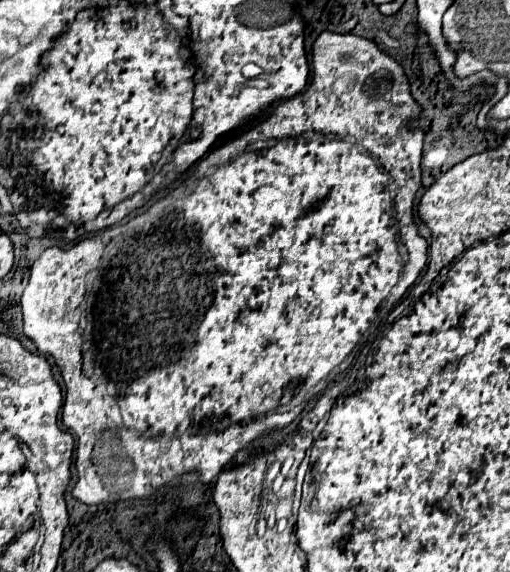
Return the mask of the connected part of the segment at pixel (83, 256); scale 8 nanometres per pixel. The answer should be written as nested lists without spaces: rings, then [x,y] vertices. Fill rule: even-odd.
[[[321,32],[319,36],[317,36],[317,40],[315,40],[315,44],[313,44],[313,80],[311,80],[311,84],[309,84],[309,88],[307,90],[303,90],[303,92],[299,92],[297,96],[293,96],[293,98],[287,98],[287,100],[279,100],[279,102],[275,102],[269,110],[267,110],[267,114],[263,116],[263,118],[259,118],[255,124],[251,124],[251,126],[247,126],[247,128],[243,128],[239,134],[237,134],[237,152],[239,150],[243,150],[247,144],[251,144],[251,142],[255,142],[255,140],[263,140],[263,138],[273,138],[271,142],[269,140],[265,140],[265,142],[261,142],[261,144],[255,144],[255,146],[251,146],[251,148],[245,148],[239,156],[235,156],[233,160],[229,160],[229,162],[225,162],[225,164],[221,164],[221,166],[213,166],[213,164],[205,164],[205,166],[195,166],[193,168],[193,172],[191,172],[191,176],[185,180],[185,182],[181,182],[179,186],[177,186],[177,190],[173,190],[173,192],[169,192],[165,198],[161,198],[161,200],[157,200],[151,208],[147,208],[143,214],[137,214],[135,218],[131,218],[127,224],[123,224],[123,226],[117,226],[119,228],[119,234],[115,234],[115,236],[111,236],[109,238],[109,232],[107,234],[93,234],[93,236],[89,236],[89,238],[85,238],[85,240],[81,240],[81,242],[77,242],[77,244],[73,244],[73,246],[49,246],[37,260],[35,260],[35,264],[31,266],[31,278],[29,278],[29,284],[27,284],[27,288],[25,288],[25,292],[23,292],[23,296],[21,296],[21,310],[23,310],[23,333],[27,338],[31,338],[35,344],[37,344],[37,350],[39,352],[43,352],[43,354],[51,354],[53,358],[55,358],[55,364],[59,366],[59,370],[61,370],[61,376],[63,376],[63,380],[65,380],[65,386],[67,386],[67,394],[65,394],[65,400],[63,400],[63,424],[77,436],[77,442],[79,442],[79,446],[77,446],[77,462],[75,462],[75,466],[77,466],[77,472],[79,472],[79,480],[77,480],[77,484],[73,486],[73,496],[77,498],[77,500],[81,500],[83,504],[87,504],[87,506],[103,506],[103,504],[113,504],[113,502],[121,502],[121,500],[131,500],[131,498],[137,498],[137,500],[149,500],[159,488],[163,488],[167,482],[171,482],[173,478],[181,478],[181,476],[185,476],[185,474],[189,474],[189,472],[195,472],[197,476],[199,476],[199,482],[201,484],[209,484],[209,482],[213,482],[223,470],[225,470],[225,466],[235,458],[235,454],[241,450],[241,448],[245,448],[247,444],[251,444],[253,440],[257,440],[259,436],[263,436],[263,434],[267,434],[267,432],[273,432],[273,430],[279,430],[279,428],[285,428],[289,422],[293,422],[301,412],[303,412],[303,408],[305,408],[305,404],[311,400],[311,392],[313,389],[319,384],[321,381],[329,380],[331,376],[336,376],[346,369],[348,369],[355,361],[357,351],[359,350],[359,345],[361,344],[361,340],[363,334],[367,332],[367,328],[371,326],[371,322],[375,320],[375,316],[377,316],[377,308],[379,308],[379,304],[381,304],[381,300],[385,300],[387,296],[387,300],[385,300],[385,312],[389,312],[403,296],[405,296],[405,292],[413,286],[413,282],[417,282],[417,278],[421,276],[421,272],[423,272],[423,268],[425,268],[425,262],[427,262],[427,242],[425,242],[425,238],[421,238],[419,236],[419,230],[417,230],[417,224],[415,224],[415,220],[413,220],[413,200],[415,200],[415,194],[417,194],[417,190],[421,188],[421,156],[423,156],[423,138],[425,138],[425,132],[421,130],[421,128],[413,128],[411,126],[411,122],[415,122],[415,120],[419,120],[419,116],[421,116],[421,112],[423,112],[423,108],[413,100],[413,96],[411,96],[411,86],[409,86],[409,78],[407,78],[407,74],[405,74],[405,68],[393,58],[393,56],[389,56],[389,54],[385,54],[373,40],[367,40],[367,38],[361,38],[361,36],[357,36],[357,34],[337,34],[337,32]],[[381,92],[381,98],[387,98],[383,104],[379,104],[377,102],[377,94]],[[305,130],[321,130],[321,134],[339,134],[339,136],[353,136],[355,138],[355,142],[363,148],[363,150],[369,150],[369,154],[367,152],[361,152],[355,144],[351,144],[351,142],[345,142],[345,140],[341,140],[341,138],[337,138],[337,136],[319,136],[319,132],[305,132]],[[373,156],[385,166],[385,170],[389,170],[389,174],[393,174],[393,196],[391,196],[391,190],[389,190],[389,186],[387,186],[387,180],[389,180],[389,174],[385,174],[385,170],[377,164],[377,160],[373,158]],[[277,410],[285,410],[285,416],[287,416],[287,420],[285,418],[281,418],[281,416],[273,416]]]

